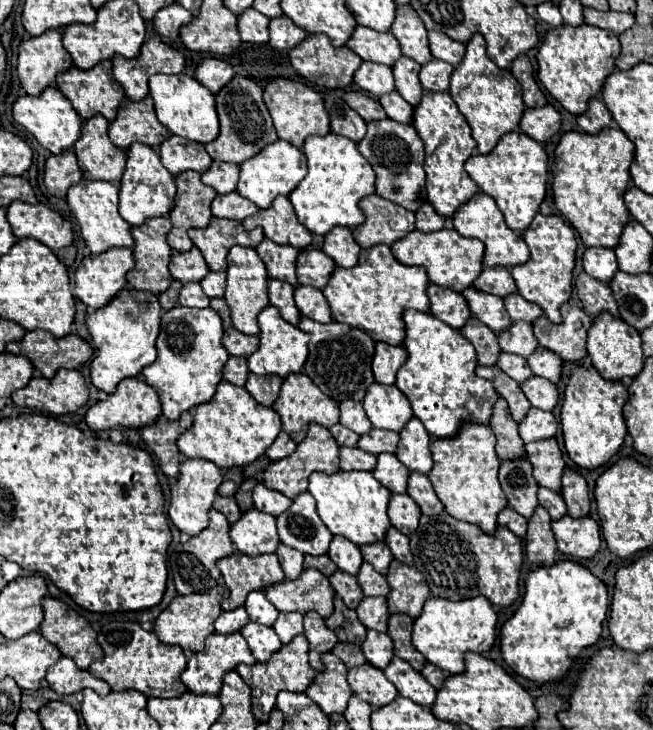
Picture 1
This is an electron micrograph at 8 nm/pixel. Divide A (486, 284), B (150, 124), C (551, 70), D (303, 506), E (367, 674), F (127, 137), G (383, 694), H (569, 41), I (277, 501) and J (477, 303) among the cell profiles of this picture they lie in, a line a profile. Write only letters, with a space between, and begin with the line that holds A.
A
B F
C H
D
E G
I
J

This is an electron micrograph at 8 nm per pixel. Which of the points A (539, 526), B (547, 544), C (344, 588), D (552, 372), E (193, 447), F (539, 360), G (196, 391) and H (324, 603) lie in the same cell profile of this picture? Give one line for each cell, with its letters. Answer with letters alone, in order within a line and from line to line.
A B
C
D F
E
G
H

